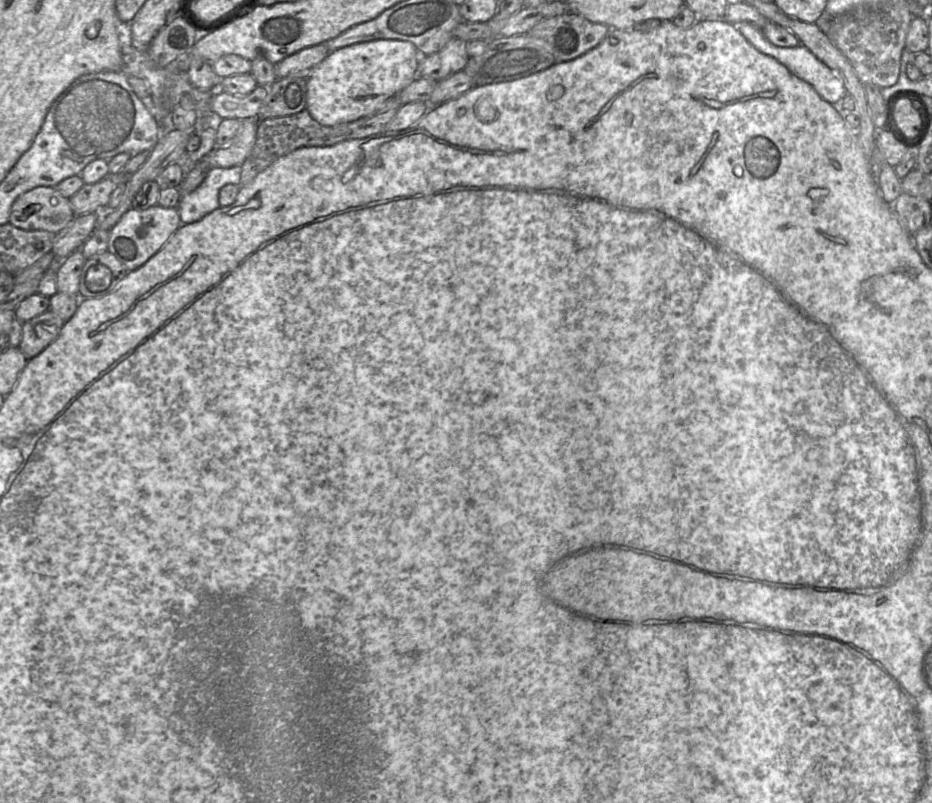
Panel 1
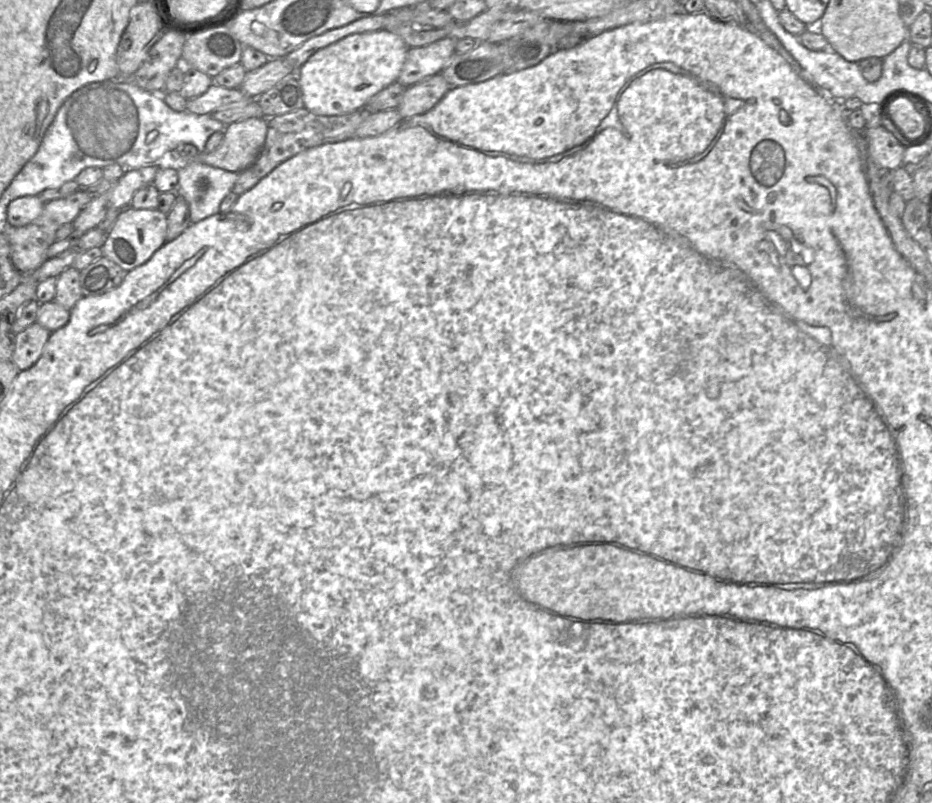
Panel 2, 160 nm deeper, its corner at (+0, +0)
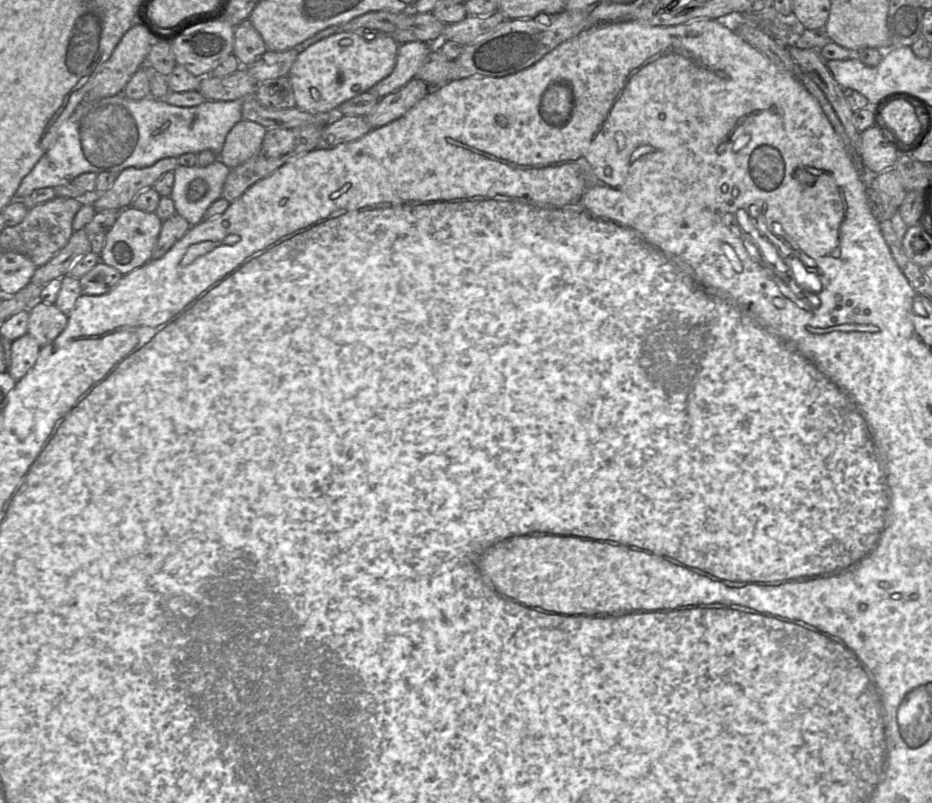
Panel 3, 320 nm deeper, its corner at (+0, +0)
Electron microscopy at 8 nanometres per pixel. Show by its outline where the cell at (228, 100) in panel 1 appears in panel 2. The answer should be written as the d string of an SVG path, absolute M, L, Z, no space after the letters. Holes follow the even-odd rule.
M213 83L200 96L187 100L186 111L197 115L211 114L220 106L239 102L247 97L239 88L225 88Z

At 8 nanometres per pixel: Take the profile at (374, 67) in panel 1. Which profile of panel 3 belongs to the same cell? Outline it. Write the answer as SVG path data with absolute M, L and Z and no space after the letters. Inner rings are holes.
M339 29L307 47L298 56L288 73L296 107L304 112L335 113L343 102L368 92L389 76L396 64L399 43L380 31L347 31Z

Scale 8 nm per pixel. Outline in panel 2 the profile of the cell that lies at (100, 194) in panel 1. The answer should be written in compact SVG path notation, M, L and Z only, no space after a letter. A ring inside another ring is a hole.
M79 189L65 197L46 202L41 215L27 225L8 224L4 232L10 242L10 259L16 269L26 275L39 268L48 259L48 249L56 241L57 230L63 224L73 222L92 199L87 192Z

